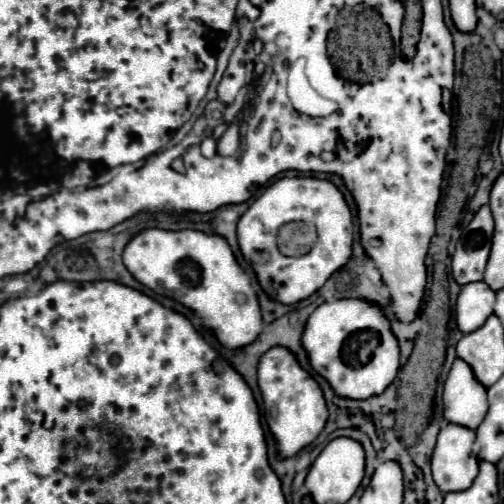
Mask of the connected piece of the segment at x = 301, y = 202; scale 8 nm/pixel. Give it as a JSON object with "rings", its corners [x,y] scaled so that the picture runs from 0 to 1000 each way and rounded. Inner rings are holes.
{"rings":[[[560,351],[536,367],[476,431],[472,482],[484,514],[504,530],[512,558],[536,593],[556,601],[591,601],[631,577],[647,554],[690,522],[698,506],[702,442],[683,383],[647,355]],[[571,438],[615,438],[631,450],[631,478],[619,502],[595,514],[571,514],[548,498],[548,458]]]}

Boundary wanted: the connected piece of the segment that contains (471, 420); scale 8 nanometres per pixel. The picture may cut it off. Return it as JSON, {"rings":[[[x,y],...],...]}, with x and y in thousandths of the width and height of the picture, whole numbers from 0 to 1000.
{"rings":[[[905,712],[881,760],[881,827],[893,839],[944,851],[964,815],[964,768],[940,748],[937,728],[921,712]]]}

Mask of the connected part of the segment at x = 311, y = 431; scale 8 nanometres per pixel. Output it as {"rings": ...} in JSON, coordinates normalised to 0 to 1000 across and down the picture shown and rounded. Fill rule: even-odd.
{"rings":[[[548,685],[532,692],[512,720],[512,764],[524,792],[528,839],[552,875],[556,907],[579,907],[599,887],[619,879],[651,835],[651,808],[643,800],[643,784],[635,764],[619,752],[619,744],[591,720],[587,704]]]}

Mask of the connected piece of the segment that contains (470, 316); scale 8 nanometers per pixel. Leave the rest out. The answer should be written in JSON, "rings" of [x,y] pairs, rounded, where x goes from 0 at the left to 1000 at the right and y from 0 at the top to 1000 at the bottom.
{"rings":[[[929,562],[917,569],[905,597],[905,641],[917,661],[933,661],[960,645],[960,637],[976,625],[984,601],[984,581],[960,562]]]}

